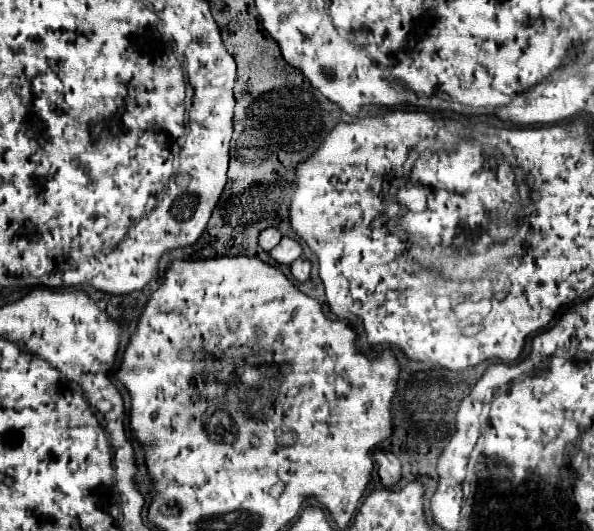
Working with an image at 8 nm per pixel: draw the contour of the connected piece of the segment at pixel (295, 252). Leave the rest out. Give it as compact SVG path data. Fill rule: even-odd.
M283 237L283 239L279 241L279 245L269 251L269 255L271 255L277 263L281 263L281 265L291 265L295 259L301 257L301 245L299 245L295 239Z

